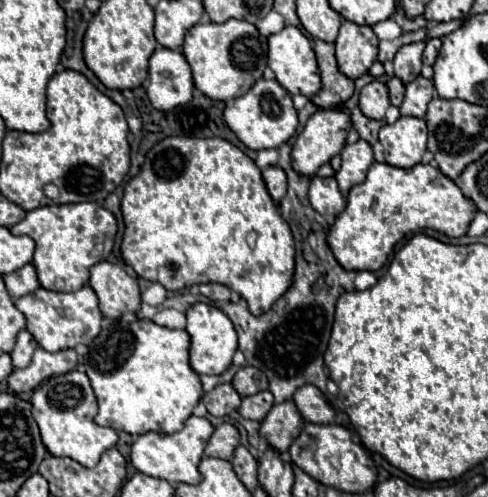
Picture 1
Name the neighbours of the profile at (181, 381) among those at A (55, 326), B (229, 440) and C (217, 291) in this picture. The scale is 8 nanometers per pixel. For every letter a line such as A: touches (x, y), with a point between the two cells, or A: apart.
A: touches (96, 336)
B: apart
C: apart

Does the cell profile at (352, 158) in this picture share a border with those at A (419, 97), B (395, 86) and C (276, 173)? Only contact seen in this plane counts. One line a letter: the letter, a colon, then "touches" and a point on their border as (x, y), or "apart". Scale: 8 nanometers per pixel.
A: apart
B: apart
C: apart

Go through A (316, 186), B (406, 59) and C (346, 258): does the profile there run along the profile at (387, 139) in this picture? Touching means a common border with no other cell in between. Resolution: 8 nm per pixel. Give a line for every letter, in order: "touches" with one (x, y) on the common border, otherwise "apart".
A: apart
B: apart
C: touches (401, 168)

